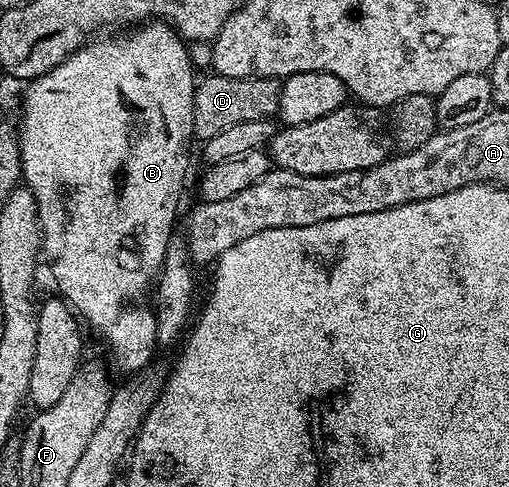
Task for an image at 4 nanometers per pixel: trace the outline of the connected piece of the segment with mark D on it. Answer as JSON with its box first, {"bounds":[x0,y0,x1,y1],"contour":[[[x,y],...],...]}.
{"bounds":[193,74,281,142],"contour":[[[209,74],[193,89],[193,136],[203,142],[227,130],[227,126],[239,126],[239,122],[273,120],[279,113],[280,93],[281,80],[271,76],[227,78]]]}

